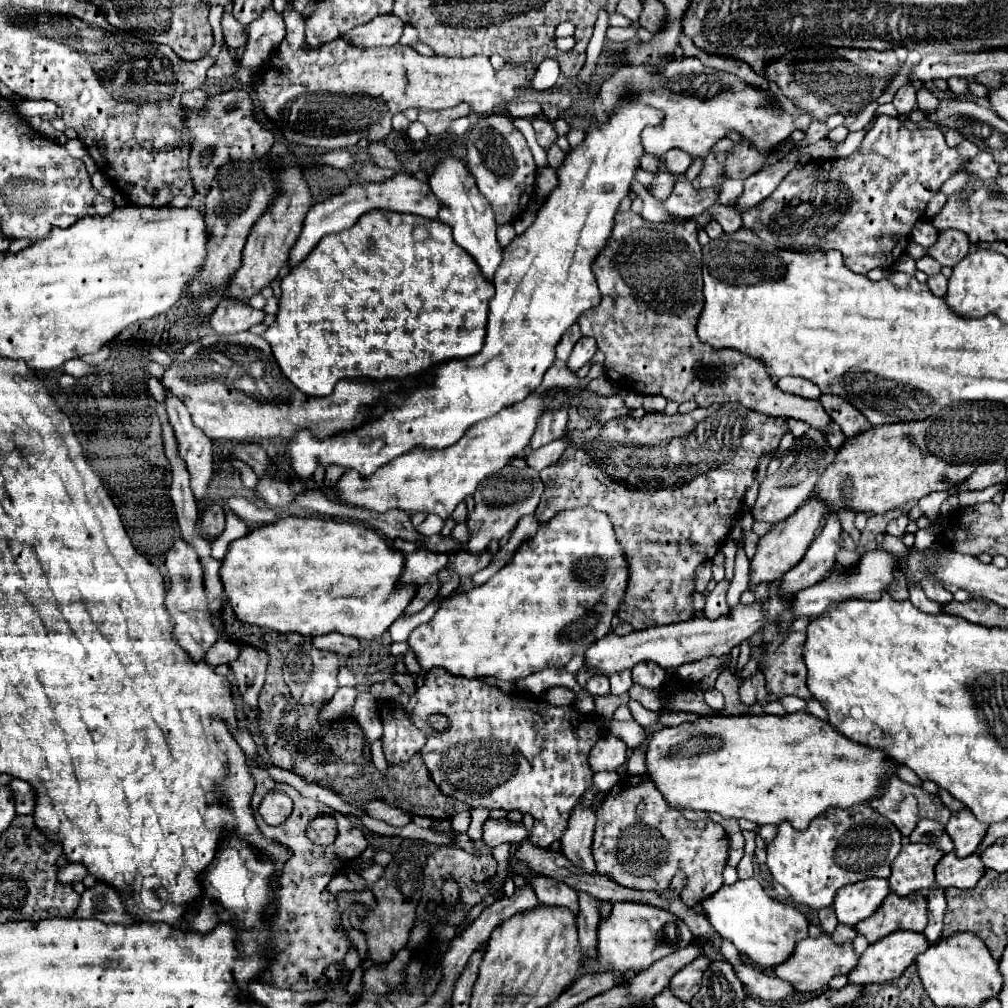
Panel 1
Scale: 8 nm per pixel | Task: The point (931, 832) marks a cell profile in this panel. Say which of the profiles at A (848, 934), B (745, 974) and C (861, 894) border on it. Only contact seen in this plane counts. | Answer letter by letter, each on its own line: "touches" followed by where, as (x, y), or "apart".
A: apart
B: apart
C: apart

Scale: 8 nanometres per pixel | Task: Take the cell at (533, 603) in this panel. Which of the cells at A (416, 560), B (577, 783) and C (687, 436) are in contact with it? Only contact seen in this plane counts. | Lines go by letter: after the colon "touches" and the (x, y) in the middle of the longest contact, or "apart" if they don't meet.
A: apart
B: touches (453, 673)
C: touches (615, 540)

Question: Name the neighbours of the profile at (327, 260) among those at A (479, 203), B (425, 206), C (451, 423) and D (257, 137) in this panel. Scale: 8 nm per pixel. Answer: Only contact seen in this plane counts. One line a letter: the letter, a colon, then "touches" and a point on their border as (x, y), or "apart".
A: touches (464, 249)
B: touches (354, 224)
C: touches (484, 338)
D: apart

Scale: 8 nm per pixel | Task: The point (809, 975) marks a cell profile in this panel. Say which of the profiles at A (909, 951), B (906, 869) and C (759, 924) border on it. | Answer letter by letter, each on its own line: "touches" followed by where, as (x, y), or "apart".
A: touches (854, 966)
B: apart
C: touches (789, 955)

